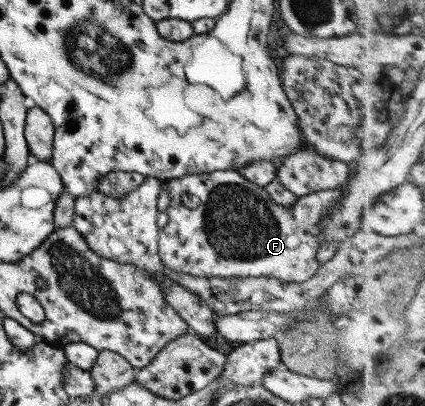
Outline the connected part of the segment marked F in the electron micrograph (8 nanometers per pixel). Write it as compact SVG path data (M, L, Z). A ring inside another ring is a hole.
M237 170L184 175L164 181L164 185L169 196L167 224L158 231L157 252L161 264L167 269L196 278L259 276L273 277L281 283L299 283L309 279L319 268L315 254L323 242L320 219L328 218L346 183L335 189L297 197L289 206L275 203L264 188L247 181Z

